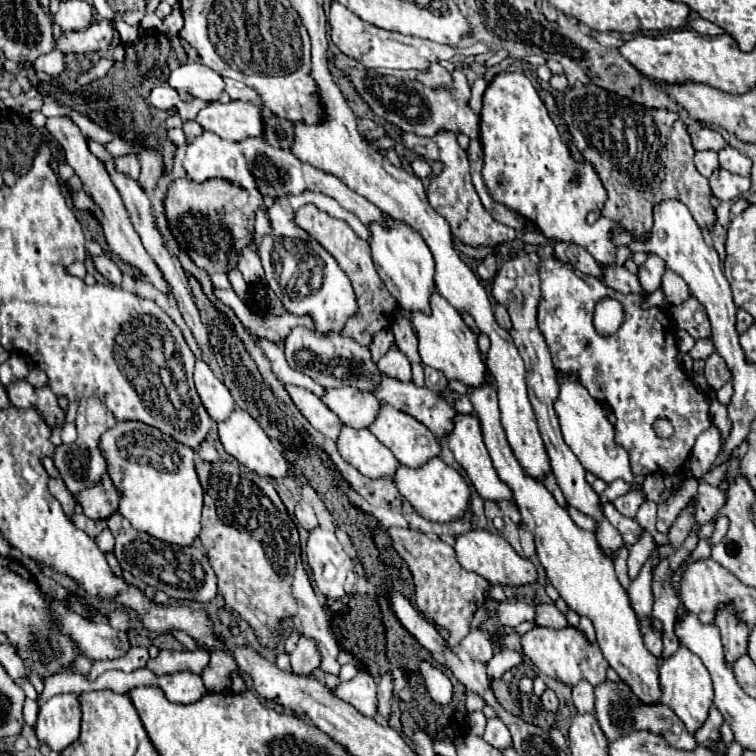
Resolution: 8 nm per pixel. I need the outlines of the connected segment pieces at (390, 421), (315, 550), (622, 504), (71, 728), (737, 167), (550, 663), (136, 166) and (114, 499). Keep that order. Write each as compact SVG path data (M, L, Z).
M382 405L374 425L368 427L406 467L422 467L428 459L440 455L440 443L432 431L414 417Z
M322 527L310 531L306 557L314 571L316 587L328 599L342 599L356 593L358 573L334 531Z
M638 489L638 491L630 491L630 493L622 495L622 497L618 497L618 499L614 501L614 507L616 507L618 513L622 513L624 517L634 517L644 499L646 499L646 497L644 497L644 493L642 493L640 489Z
M62 693L62 695L54 695L52 699L48 699L40 707L34 733L38 741L46 743L50 749L58 753L66 749L70 741L76 741L80 733L78 695Z
M726 145L720 151L720 167L730 171L730 173L736 173L736 175L750 175L752 161L746 155L742 155L740 151L736 151L730 145Z
M534 627L526 635L522 635L522 651L544 675L558 679L566 685L576 685L582 679L590 681L592 685L598 685L598 681L606 681L608 661L604 659L600 647L596 643L590 643L574 627L566 627L560 631L548 627Z
M134 153L116 157L116 159L114 159L114 165L116 165L116 171L124 173L124 175L130 177L130 179L136 179L136 177L140 175L140 163L138 163L138 157L136 157Z
M106 475L102 485L94 485L84 489L78 495L84 515L96 521L104 521L108 519L116 509L118 509L118 491L114 489L110 477Z

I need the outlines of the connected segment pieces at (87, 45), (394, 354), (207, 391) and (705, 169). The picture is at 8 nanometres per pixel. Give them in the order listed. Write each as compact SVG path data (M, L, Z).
M98 19L84 31L62 33L56 39L56 49L62 53L78 53L78 51L100 51L106 49L114 39L114 21Z
M388 351L380 361L378 361L378 369L382 373L386 373L388 377L394 377L398 381L412 381L412 371L410 371L410 361L398 351Z
M196 361L194 383L196 383L196 391L198 391L200 399L202 399L208 415L216 423L224 421L234 411L236 405L234 405L234 399L232 399L228 387L212 373L208 363Z
M696 151L696 169L704 175L710 177L714 169L718 169L718 153L716 151Z

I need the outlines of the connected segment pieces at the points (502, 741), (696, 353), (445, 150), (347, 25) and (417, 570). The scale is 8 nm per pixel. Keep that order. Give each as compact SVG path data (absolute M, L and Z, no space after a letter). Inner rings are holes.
M488 719L486 731L484 731L484 739L498 749L506 749L512 747L512 735L508 731L508 727L500 721L500 719Z
M698 339L694 349L690 349L692 359L708 359L708 355L714 351L714 343L710 339Z
M438 131L434 137L420 137L416 133L400 133L400 141L408 151L412 151L424 159L436 159L444 165L440 175L436 175L432 179L432 183L428 185L426 195L428 195L428 201L434 207L434 211L440 213L450 223L454 237L460 237L466 245L472 245L472 247L480 247L480 245L496 247L496 245L512 241L516 237L513 228L494 221L492 215L480 203L480 197L478 197L478 193L470 181L466 151L458 145L456 133L450 135L450 131Z
M332 1L330 5L330 37L334 45L344 53L346 57L362 63L364 67L390 67L390 69L426 69L430 61L444 61L444 59L454 59L454 55L460 53L460 49L452 45L440 45L430 39L420 39L420 37L408 37L402 33L386 31L380 27L374 27L372 23L362 21L356 13L352 13L348 7L344 7L338 1Z
M390 527L386 529L386 533L392 539L392 547L412 573L416 587L416 605L420 613L436 627L450 633L448 645L458 645L458 641L462 641L462 637L466 637L466 633L470 631L470 623L478 605L482 605L488 597L490 583L476 573L464 571L456 561L456 551L438 537L428 537L424 533L398 527Z

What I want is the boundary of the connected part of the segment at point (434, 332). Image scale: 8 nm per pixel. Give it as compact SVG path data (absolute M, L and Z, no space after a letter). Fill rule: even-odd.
M438 293L430 297L432 315L412 313L412 327L418 333L422 363L444 373L448 381L460 381L466 387L480 387L490 381L486 355L478 349L478 335L464 323L460 313Z

